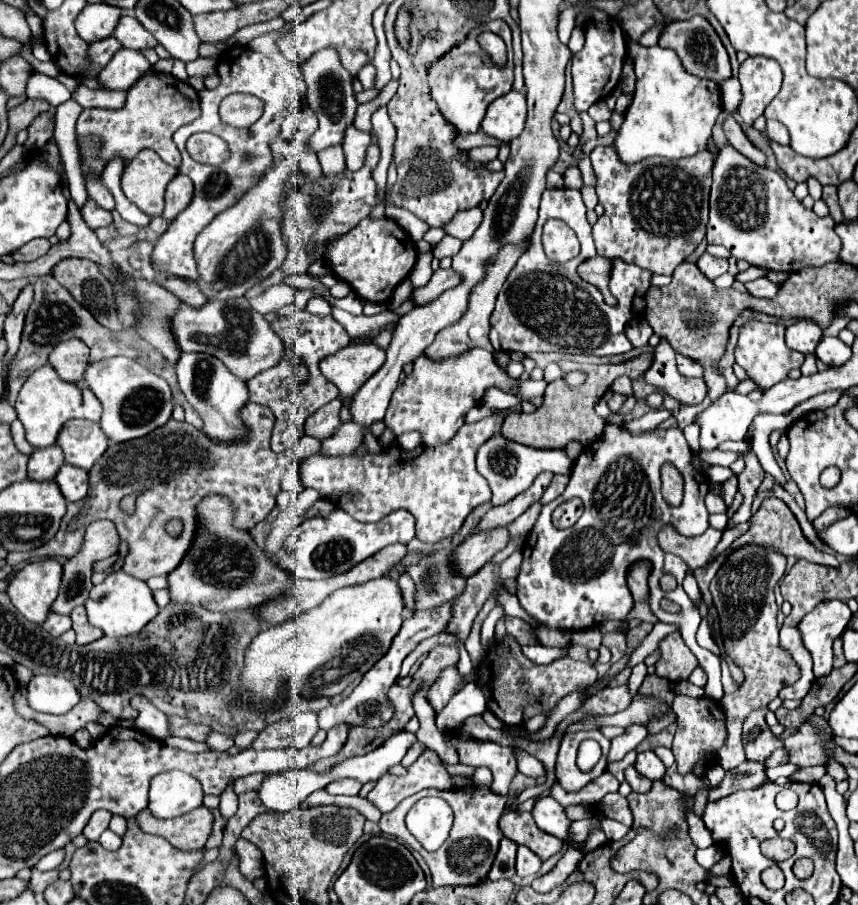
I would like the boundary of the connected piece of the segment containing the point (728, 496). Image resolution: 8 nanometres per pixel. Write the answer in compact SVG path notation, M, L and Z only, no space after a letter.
M736 477L728 479L728 481L722 485L722 493L720 493L720 495L722 495L722 499L724 499L726 507L730 507L730 505L732 505L736 491L738 491L738 483L736 483Z

